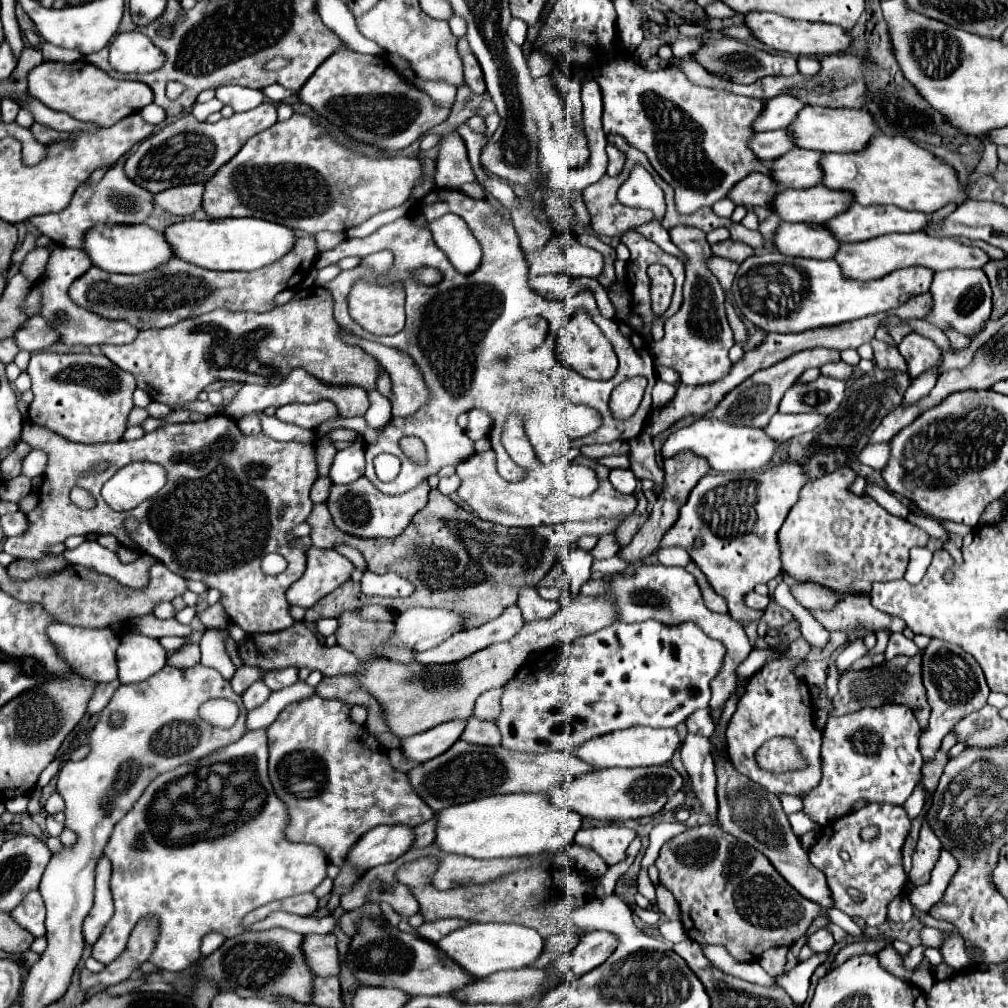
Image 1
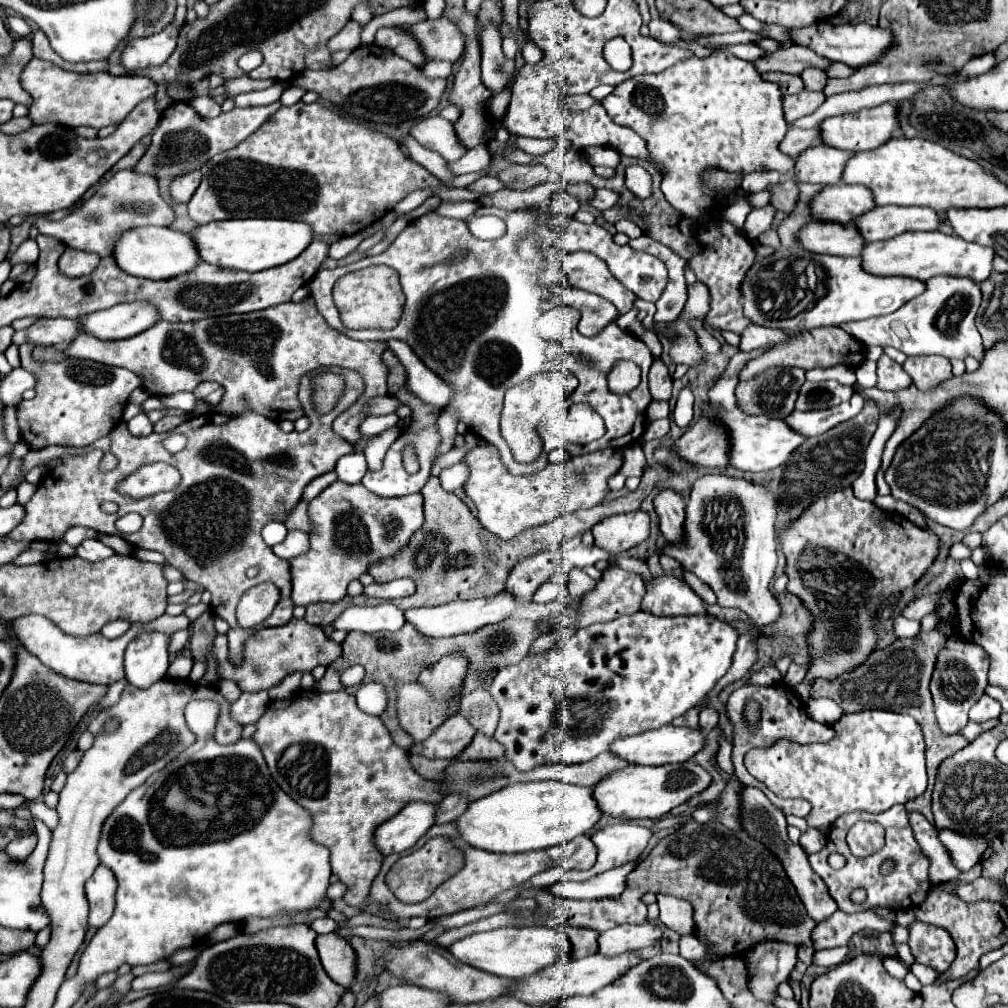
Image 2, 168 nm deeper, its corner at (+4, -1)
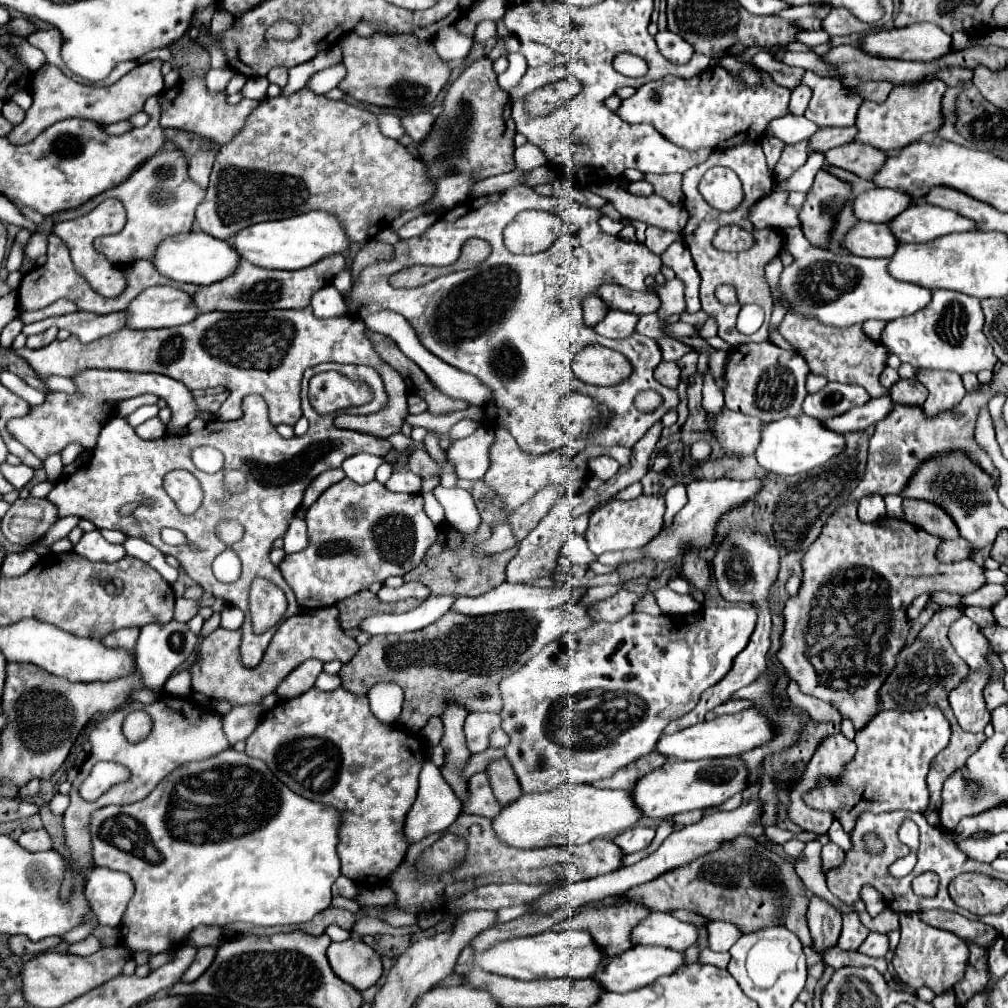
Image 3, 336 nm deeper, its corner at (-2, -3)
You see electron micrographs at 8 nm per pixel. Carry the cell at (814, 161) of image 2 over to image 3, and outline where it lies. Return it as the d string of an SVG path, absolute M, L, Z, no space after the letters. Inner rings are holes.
M853 141L847 145L839 145L835 149L829 149L825 153L825 165L841 167L845 171L855 173L857 177L869 179L883 165L885 157L887 155L883 151Z

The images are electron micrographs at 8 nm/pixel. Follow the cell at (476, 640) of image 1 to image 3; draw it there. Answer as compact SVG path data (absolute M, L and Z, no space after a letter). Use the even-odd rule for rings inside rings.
M455 701L443 703L441 709L441 721L443 721L443 739L441 745L445 747L445 765L441 767L445 781L453 787L455 795L465 801L467 797L467 781L459 775L459 765L471 757L471 753L465 747L465 733L463 733L463 721L467 717L467 709L463 709Z

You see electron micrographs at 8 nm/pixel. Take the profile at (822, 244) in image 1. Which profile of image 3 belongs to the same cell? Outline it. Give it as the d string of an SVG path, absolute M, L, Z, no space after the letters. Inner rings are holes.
M859 221L849 229L841 247L851 255L877 259L877 257L891 257L897 249L897 239L891 237L885 223L877 225Z

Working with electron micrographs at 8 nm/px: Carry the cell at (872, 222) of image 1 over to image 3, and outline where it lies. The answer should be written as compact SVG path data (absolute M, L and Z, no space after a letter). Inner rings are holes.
M925 201L907 207L887 225L899 243L927 243L935 237L975 227L973 221Z

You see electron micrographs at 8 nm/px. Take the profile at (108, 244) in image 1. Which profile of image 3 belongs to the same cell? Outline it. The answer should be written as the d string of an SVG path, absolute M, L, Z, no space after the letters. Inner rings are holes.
M179 233L163 239L155 247L155 255L151 259L155 269L163 273L163 277L179 283L195 283L195 285L211 285L215 281L221 281L229 277L235 267L239 265L239 255L233 251L233 247L227 241L215 239L207 233Z

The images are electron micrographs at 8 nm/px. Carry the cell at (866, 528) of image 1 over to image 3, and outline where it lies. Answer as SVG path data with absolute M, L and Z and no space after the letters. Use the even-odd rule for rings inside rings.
M843 505L831 513L819 539L815 539L811 549L807 549L803 555L803 581L799 593L789 597L785 603L783 647L777 657L805 695L835 703L839 713L847 715L859 731L877 713L877 691L895 667L895 655L905 645L905 637L909 633L909 623L905 617L907 605L921 593L973 593L985 583L985 569L975 565L971 559L945 565L935 557L943 539L929 535L903 519L881 517L873 523L863 523L857 515L857 507L859 505Z

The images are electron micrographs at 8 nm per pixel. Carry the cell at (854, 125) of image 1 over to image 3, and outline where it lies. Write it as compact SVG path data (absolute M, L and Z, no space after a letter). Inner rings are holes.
M931 81L919 87L895 87L885 103L863 101L855 119L857 127L855 141L887 153L887 151L899 151L905 145L917 141L921 135L937 131L937 127L941 125L941 97L945 89L947 89L945 83Z

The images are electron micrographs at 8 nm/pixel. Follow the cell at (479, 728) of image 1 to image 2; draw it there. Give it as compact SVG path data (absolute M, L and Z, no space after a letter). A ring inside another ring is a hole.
M477 733L473 737L473 743L459 755L463 761L489 761L489 759L501 759L505 755L505 749L501 743L497 743L493 737L485 737Z

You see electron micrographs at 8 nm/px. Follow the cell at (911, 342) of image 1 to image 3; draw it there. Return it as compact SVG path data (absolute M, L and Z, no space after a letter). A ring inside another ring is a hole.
M917 369L917 379L929 391L929 397L923 405L927 415L953 409L965 395L965 387L959 373L939 373L937 369Z

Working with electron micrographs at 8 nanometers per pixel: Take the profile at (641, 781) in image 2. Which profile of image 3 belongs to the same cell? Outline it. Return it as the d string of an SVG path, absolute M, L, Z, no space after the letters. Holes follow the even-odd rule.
M721 757L705 761L667 761L659 769L643 775L631 789L631 799L639 811L651 819L667 819L675 813L709 809L725 803L731 795L743 791L747 785L747 771L739 757Z

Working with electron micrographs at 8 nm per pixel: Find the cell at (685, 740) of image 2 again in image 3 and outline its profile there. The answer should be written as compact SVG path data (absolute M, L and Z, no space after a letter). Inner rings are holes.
M743 709L735 715L715 717L713 721L703 721L703 723L691 725L673 735L663 735L659 739L659 745L655 745L655 751L667 759L679 759L679 761L719 759L719 757L741 755L741 753L769 741L771 737L773 737L773 729L771 729L767 717L757 709Z

